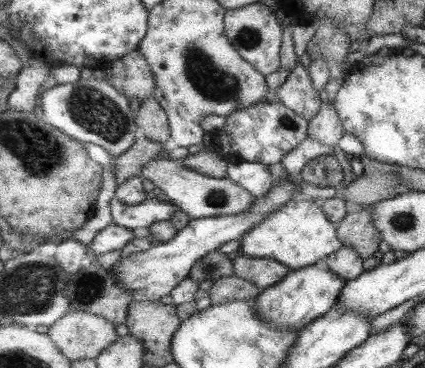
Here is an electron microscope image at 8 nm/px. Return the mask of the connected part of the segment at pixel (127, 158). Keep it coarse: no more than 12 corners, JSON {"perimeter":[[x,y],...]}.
{"perimeter":[[138,130],[132,146],[112,162],[116,185],[139,175],[161,144]]}

